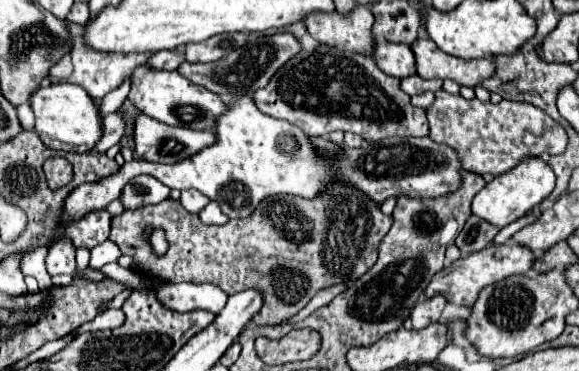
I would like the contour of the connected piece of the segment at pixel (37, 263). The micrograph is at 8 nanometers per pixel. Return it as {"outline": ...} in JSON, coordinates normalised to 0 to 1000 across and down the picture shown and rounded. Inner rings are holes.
{"outline":[[[64,668],[60,679],[50,679],[50,685],[36,701],[36,733],[40,733],[43,744],[60,744],[71,782],[92,771],[88,744],[78,733],[78,690],[81,690],[81,679],[85,679],[85,668]]]}

